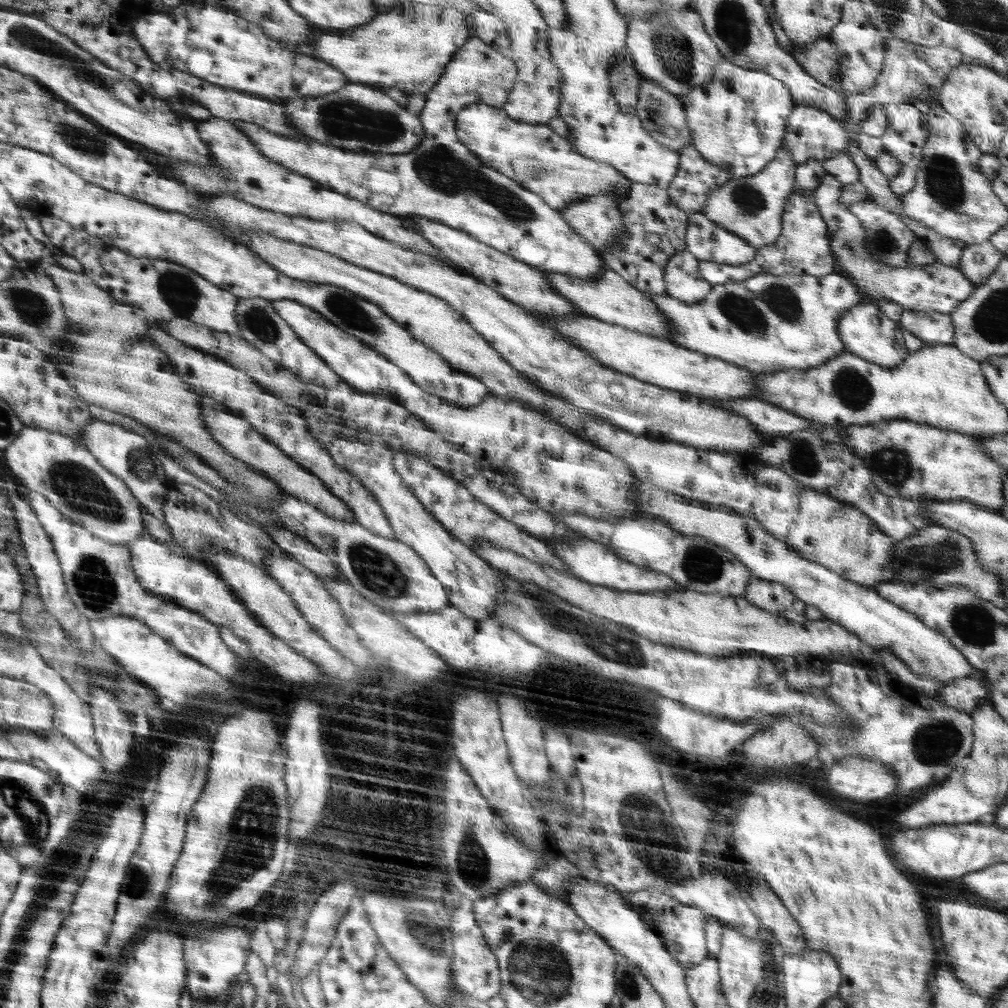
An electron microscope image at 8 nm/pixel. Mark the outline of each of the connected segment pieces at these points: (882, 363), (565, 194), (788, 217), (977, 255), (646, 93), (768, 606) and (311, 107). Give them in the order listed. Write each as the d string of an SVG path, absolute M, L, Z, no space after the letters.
M872 301L855 304L837 322L838 338L848 353L878 364L883 369L902 366L909 352L905 348L903 330L895 320L890 320Z
M484 103L467 105L457 116L458 140L483 162L517 181L522 188L538 193L555 209L581 202L594 195L614 195L621 202L630 192L631 180L612 164L592 160L574 149L572 141L554 132L548 124L514 120L504 109Z
M791 192L785 202L780 236L771 244L757 249L756 256L748 264L729 265L699 261L701 277L712 285L726 284L732 280L748 280L751 276L771 274L774 276L810 275L826 276L837 270L830 246L828 225L818 212L817 204L810 195Z
M988 240L982 244L964 247L956 267L974 286L978 287L986 282L1003 257L1004 255Z
M648 80L642 81L634 111L639 118L641 127L656 142L672 149L678 155L684 147L692 144L692 139L688 134L685 106L682 104L680 97L672 95L671 92L659 87L656 83Z
M753 577L746 583L742 596L754 606L784 616L794 622L806 622L806 604L798 600L782 583Z
M348 82L340 91L330 95L282 99L280 103L286 107L293 127L300 131L302 136L320 141L321 144L333 145L336 148L352 152L405 155L416 150L424 136L424 129L422 129L418 114L411 113L403 105L399 105L381 87L365 85L364 83Z

